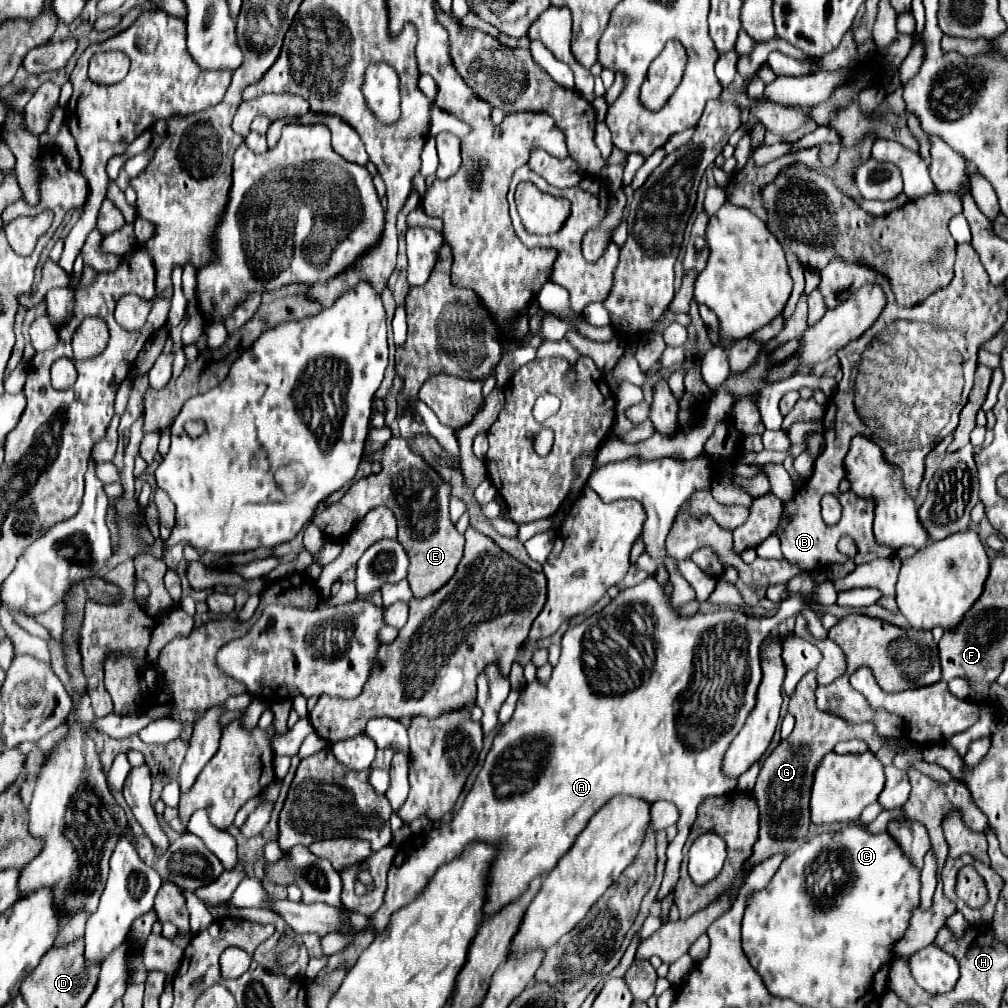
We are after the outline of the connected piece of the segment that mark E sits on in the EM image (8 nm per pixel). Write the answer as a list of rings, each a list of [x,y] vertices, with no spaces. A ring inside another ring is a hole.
[[[393,437],[387,449],[389,457],[385,457],[387,465],[377,475],[361,477],[357,483],[349,487],[349,491],[333,505],[325,507],[321,513],[313,517],[313,523],[323,531],[325,537],[343,543],[355,525],[375,507],[385,505],[397,517],[397,541],[407,547],[411,565],[409,565],[409,587],[415,597],[427,597],[429,593],[439,591],[457,569],[457,563],[463,557],[465,539],[457,533],[455,525],[449,519],[449,497],[451,485],[439,477],[439,473],[425,463],[425,459],[409,449],[409,445],[401,437]]]

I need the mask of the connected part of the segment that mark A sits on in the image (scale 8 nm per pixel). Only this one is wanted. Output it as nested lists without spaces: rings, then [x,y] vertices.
[[[647,577],[645,581],[653,581],[653,587],[641,587],[639,603],[651,607],[651,619],[655,625],[653,639],[659,643],[655,645],[653,653],[659,657],[655,657],[655,661],[645,661],[647,665],[643,669],[643,677],[639,671],[635,671],[637,675],[633,681],[623,657],[585,657],[587,653],[583,641],[595,619],[585,619],[581,625],[569,627],[561,639],[561,654],[553,668],[551,681],[541,683],[535,679],[521,691],[511,721],[505,723],[495,735],[493,747],[487,753],[487,759],[461,809],[447,825],[431,829],[423,835],[411,835],[403,841],[403,845],[399,845],[393,867],[389,869],[389,887],[383,909],[371,917],[377,931],[387,925],[393,911],[407,905],[423,891],[423,885],[427,885],[431,873],[435,873],[435,867],[453,861],[465,849],[465,845],[473,841],[493,843],[499,847],[497,859],[489,873],[489,895],[483,909],[485,915],[497,913],[503,905],[507,905],[507,901],[519,897],[535,877],[549,873],[571,849],[575,837],[587,827],[589,819],[613,795],[621,793],[637,795],[651,803],[657,797],[679,807],[679,833],[667,849],[667,867],[657,901],[663,901],[675,889],[683,859],[681,851],[697,817],[697,807],[705,797],[727,795],[737,787],[737,779],[723,773],[721,761],[755,705],[755,693],[761,681],[759,645],[773,629],[779,627],[783,619],[779,613],[773,617],[749,617],[737,609],[681,617],[671,605],[671,599],[663,587],[653,577]]]

